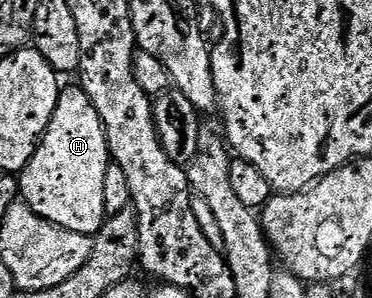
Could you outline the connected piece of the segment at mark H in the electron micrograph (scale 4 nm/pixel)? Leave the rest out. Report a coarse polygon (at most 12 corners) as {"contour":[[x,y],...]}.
{"contour":[[82,85],[18,175],[37,216],[103,226],[107,137]]}

